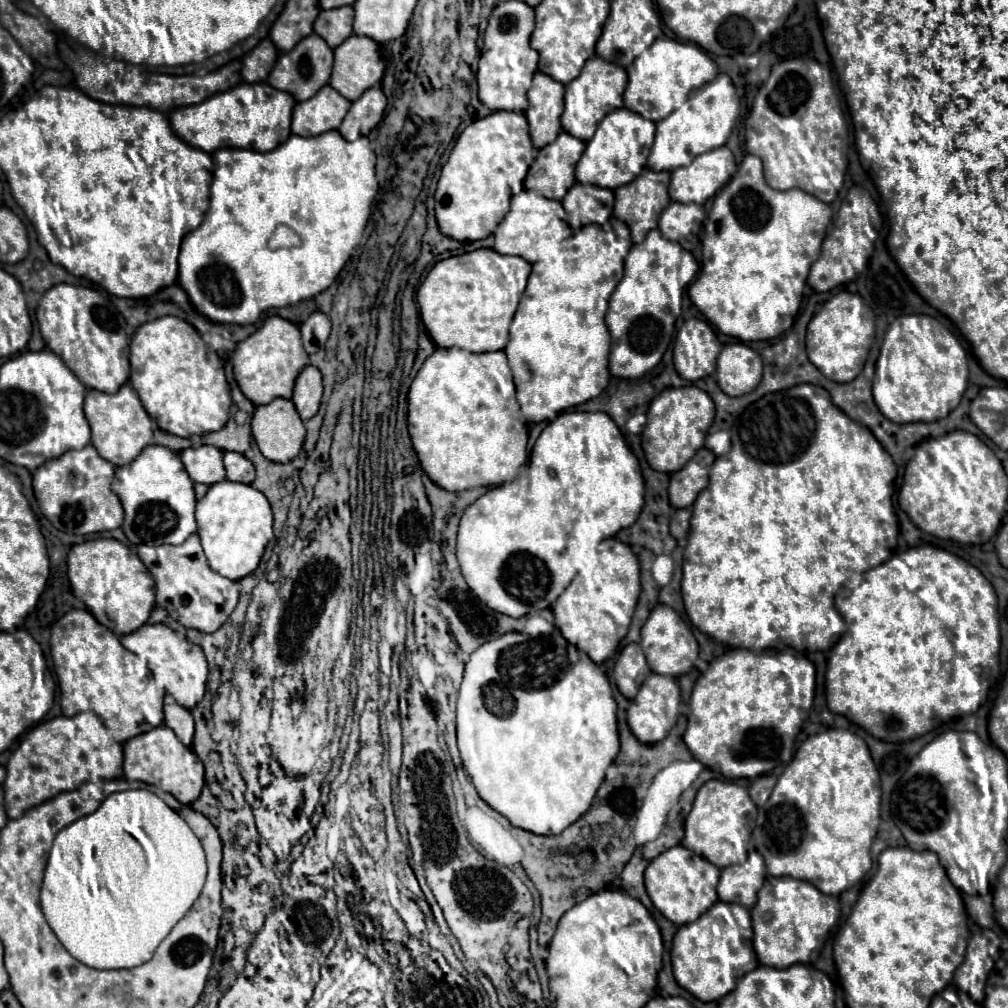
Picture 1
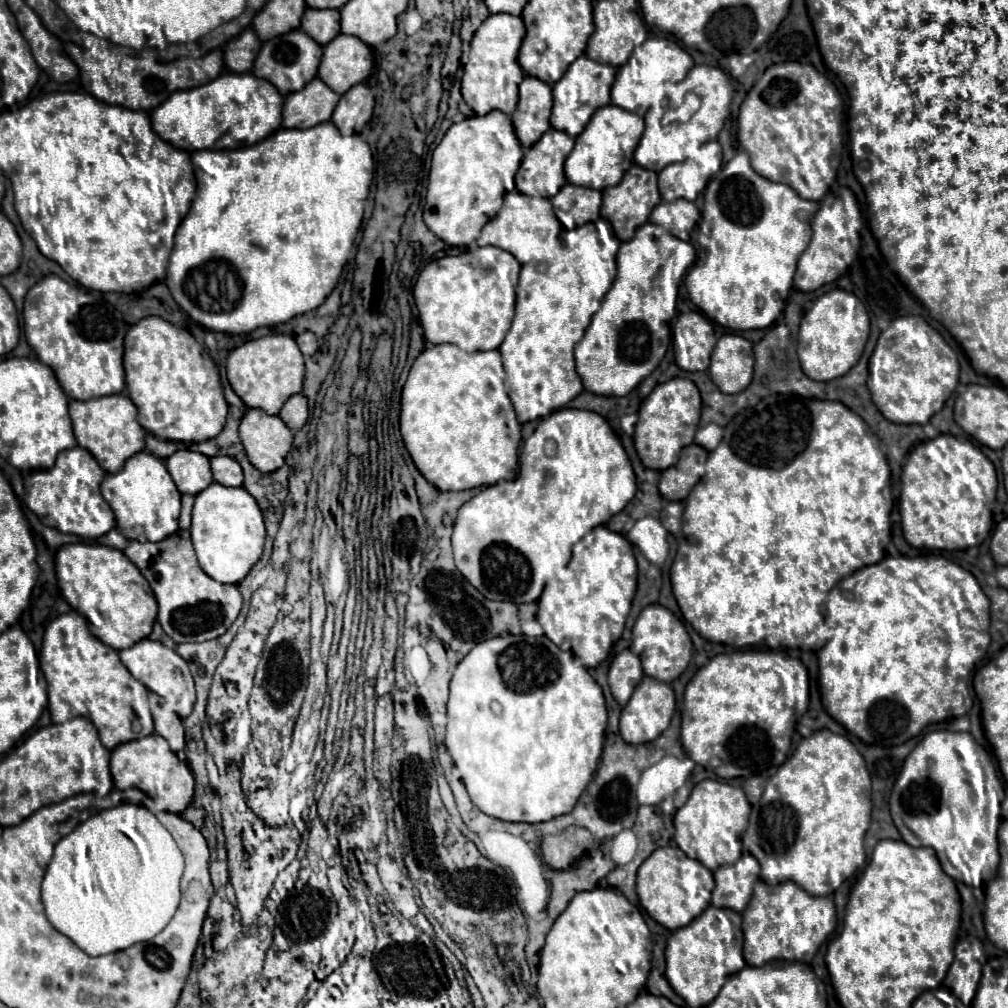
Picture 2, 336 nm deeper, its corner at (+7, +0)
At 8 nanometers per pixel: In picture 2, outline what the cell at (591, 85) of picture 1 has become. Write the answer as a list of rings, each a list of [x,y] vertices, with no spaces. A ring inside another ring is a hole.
[[[579,56],[569,70],[565,72],[565,76],[553,86],[553,112],[551,112],[551,126],[555,130],[567,132],[569,136],[579,136],[581,130],[585,130],[589,118],[593,116],[593,112],[597,108],[603,108],[611,102],[611,86],[615,80],[615,66],[607,66],[607,64],[599,64],[589,60],[587,56]]]

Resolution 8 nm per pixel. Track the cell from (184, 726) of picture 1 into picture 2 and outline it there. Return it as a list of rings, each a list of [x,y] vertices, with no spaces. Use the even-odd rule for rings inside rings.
[[[153,706],[153,720],[155,720],[155,732],[163,736],[173,752],[183,752],[185,748],[185,730],[181,724],[181,718],[167,710],[165,706]]]

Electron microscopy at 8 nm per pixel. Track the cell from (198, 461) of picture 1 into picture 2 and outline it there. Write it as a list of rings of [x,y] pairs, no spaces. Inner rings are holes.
[[[179,450],[165,460],[167,470],[183,494],[199,494],[213,482],[209,458],[199,452]]]

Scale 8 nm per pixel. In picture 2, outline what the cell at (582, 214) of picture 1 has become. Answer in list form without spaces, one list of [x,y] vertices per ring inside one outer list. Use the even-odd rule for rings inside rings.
[[[565,184],[557,192],[557,196],[551,198],[551,204],[555,208],[555,216],[559,218],[559,222],[567,230],[573,230],[587,222],[599,220],[601,192],[585,186]]]

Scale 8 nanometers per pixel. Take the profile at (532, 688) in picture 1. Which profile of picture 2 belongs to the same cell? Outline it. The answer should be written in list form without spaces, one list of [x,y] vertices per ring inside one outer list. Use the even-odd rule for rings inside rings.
[[[495,636],[491,640],[479,642],[455,668],[451,686],[449,686],[449,702],[447,702],[447,732],[445,732],[445,746],[461,772],[461,780],[469,792],[471,802],[487,816],[505,820],[505,822],[529,822],[529,824],[539,824],[547,822],[555,816],[569,814],[573,806],[577,804],[581,792],[589,784],[601,752],[603,752],[603,740],[605,740],[605,728],[607,728],[607,708],[605,708],[605,698],[601,686],[591,678],[591,674],[585,670],[585,666],[579,662],[579,658],[573,652],[563,652],[559,650],[549,638],[539,636],[539,638],[527,638],[527,636]]]

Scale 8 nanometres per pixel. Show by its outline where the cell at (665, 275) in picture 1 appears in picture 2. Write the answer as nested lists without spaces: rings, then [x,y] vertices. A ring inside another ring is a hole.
[[[651,222],[641,226],[633,240],[621,244],[617,252],[617,278],[605,294],[601,308],[591,318],[583,340],[575,346],[575,364],[585,390],[601,396],[625,396],[657,368],[671,342],[671,320],[677,314],[679,284],[693,262],[695,248],[689,242],[673,238],[665,228]]]

